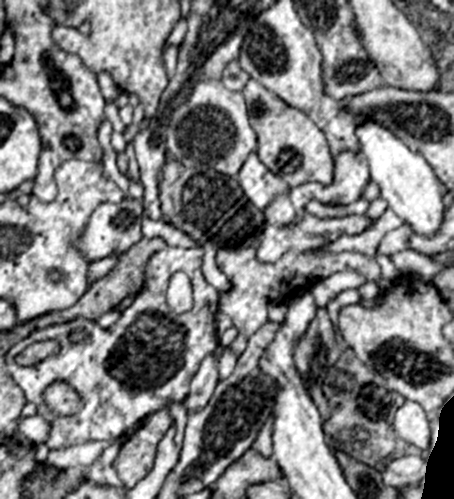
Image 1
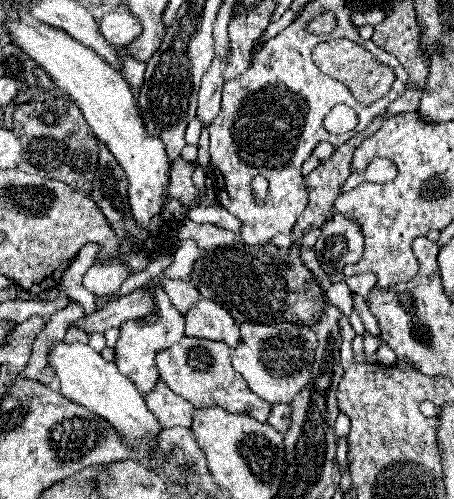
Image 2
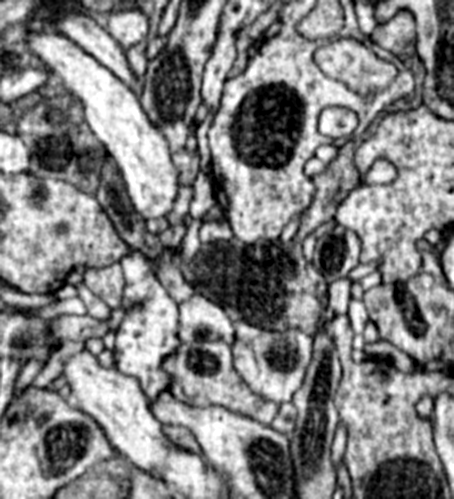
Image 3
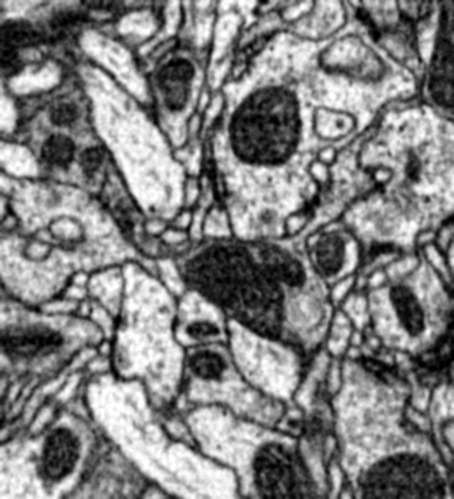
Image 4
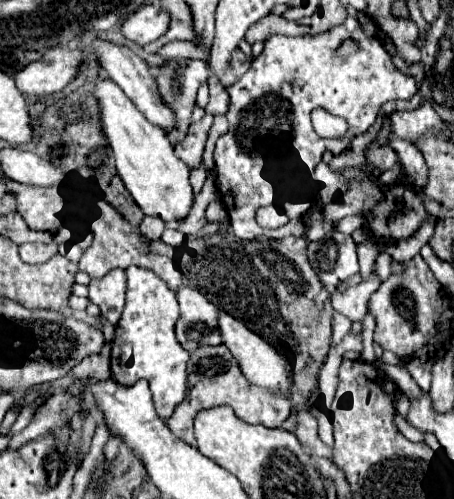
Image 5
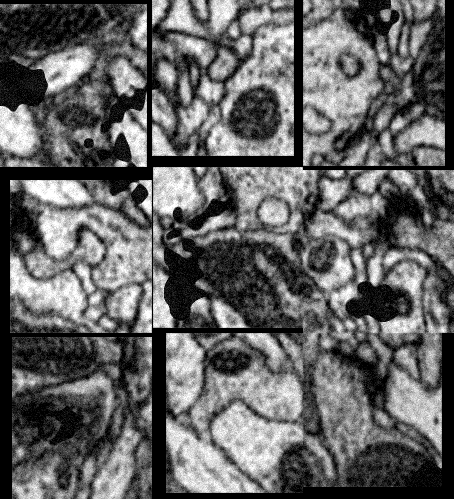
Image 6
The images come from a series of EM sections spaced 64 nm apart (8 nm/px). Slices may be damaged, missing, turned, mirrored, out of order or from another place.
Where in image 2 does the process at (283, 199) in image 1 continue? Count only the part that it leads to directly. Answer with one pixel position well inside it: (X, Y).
(184, 297)

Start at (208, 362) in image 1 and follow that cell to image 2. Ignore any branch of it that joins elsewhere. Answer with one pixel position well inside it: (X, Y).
(209, 101)

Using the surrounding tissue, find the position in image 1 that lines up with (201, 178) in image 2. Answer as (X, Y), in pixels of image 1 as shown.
(229, 325)

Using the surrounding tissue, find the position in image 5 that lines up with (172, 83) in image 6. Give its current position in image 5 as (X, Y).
(181, 94)

